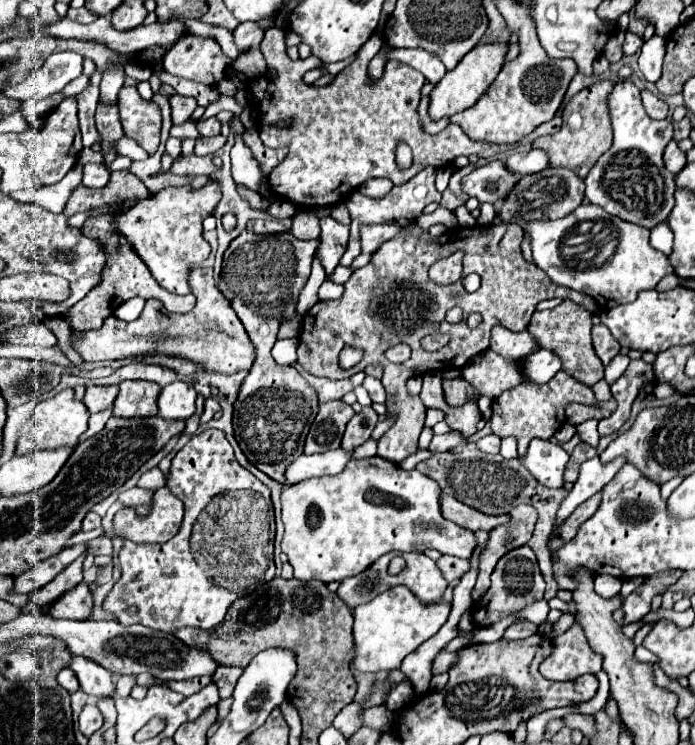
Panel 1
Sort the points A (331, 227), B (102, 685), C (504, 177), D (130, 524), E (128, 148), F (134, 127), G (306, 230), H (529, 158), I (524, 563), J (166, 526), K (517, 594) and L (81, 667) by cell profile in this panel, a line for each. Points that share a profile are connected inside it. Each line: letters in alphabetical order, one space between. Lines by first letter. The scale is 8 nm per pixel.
A
B L
C
D J
E
F
G
H
I K

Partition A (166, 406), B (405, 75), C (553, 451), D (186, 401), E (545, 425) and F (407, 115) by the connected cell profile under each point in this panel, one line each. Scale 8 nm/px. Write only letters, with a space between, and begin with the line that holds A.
A D
B F
C
E

